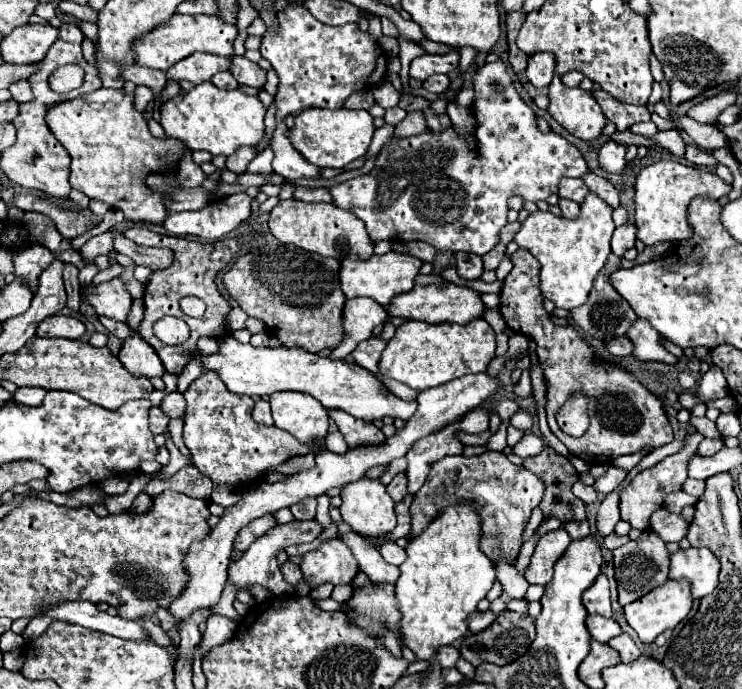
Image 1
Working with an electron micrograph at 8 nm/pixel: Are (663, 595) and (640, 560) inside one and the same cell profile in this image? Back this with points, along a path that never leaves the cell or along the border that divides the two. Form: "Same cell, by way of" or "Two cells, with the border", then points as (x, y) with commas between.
Two cells, with the border (624, 607), (630, 604), (630, 602), (643, 598), (648, 592), (655, 590), (658, 586), (664, 585), (664, 582), (667, 582), (669, 579)

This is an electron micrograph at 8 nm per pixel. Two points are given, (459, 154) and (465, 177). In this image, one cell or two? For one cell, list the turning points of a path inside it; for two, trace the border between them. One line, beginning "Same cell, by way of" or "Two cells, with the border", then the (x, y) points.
Same cell, by way of (463, 177)

